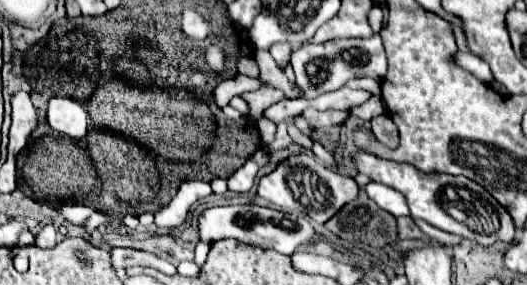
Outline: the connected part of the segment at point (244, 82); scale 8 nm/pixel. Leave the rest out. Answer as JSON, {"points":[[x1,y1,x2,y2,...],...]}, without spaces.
{"points":[[237,74,235,78,223,80,223,82,219,82,219,84,215,86,215,90,213,90,213,100,215,100,215,104,217,104,219,108,223,108,223,106,229,104,229,100,231,100,233,96,239,96,239,94,243,94,243,92,257,90,257,88,261,88,261,82,259,82,257,78,249,78,249,76]]}

